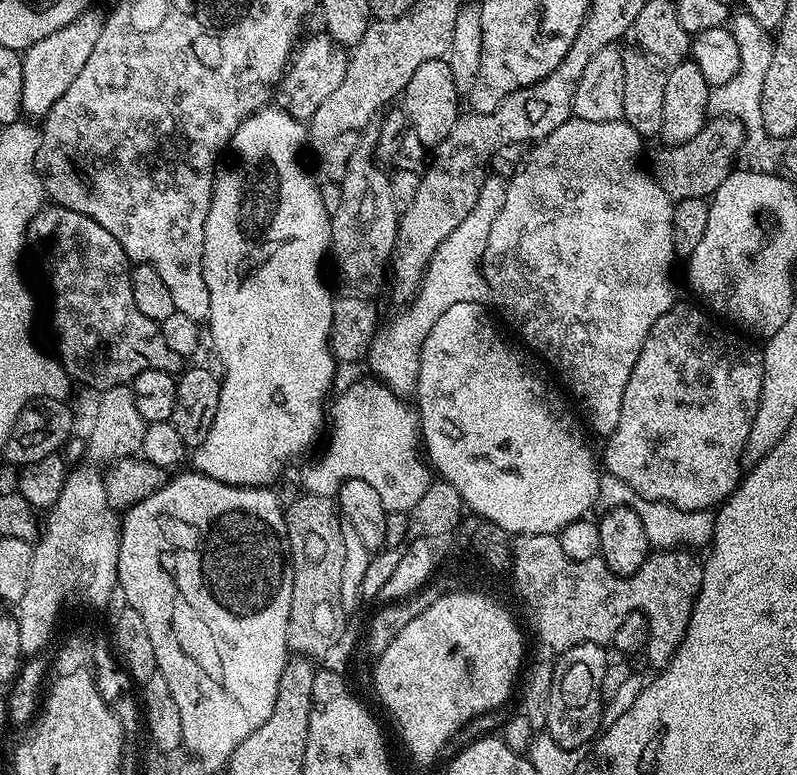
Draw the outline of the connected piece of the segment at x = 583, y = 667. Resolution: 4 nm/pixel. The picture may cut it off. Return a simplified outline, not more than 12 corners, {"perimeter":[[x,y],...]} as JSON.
{"perimeter":[[603,644],[559,653],[546,713],[558,746],[583,749],[605,723]]}

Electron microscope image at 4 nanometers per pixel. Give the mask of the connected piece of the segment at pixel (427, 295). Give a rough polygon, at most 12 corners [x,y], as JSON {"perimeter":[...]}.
{"perimeter":[[489,175],[434,250],[416,299],[384,340],[379,379],[417,391],[424,343],[457,302],[489,299],[486,238],[506,202]]}

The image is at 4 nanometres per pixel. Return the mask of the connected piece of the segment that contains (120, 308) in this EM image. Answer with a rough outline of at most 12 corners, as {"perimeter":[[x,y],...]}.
{"perimeter":[[52,202],[54,356],[101,393],[181,371],[110,230]]}

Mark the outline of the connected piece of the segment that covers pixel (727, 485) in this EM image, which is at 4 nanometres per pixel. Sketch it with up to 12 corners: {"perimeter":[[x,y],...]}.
{"perimeter":[[673,304],[602,464],[677,512],[723,504],[761,353]]}

